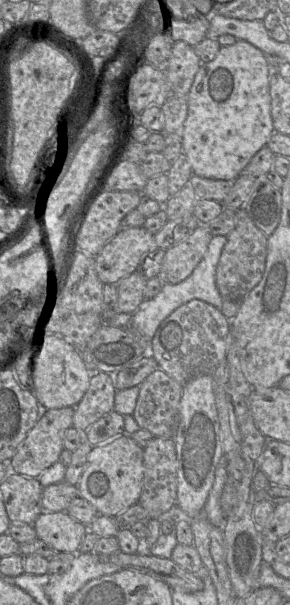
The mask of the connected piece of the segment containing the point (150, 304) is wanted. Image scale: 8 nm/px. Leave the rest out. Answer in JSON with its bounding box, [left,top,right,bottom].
[131,235,227,338]

